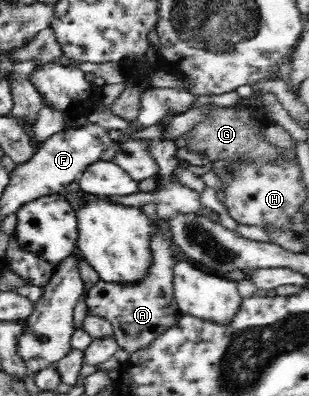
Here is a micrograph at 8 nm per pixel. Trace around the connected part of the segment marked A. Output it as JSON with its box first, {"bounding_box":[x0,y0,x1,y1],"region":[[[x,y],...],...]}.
{"bounding_box":[85,233,181,354],"region":[[[155,233],[148,238],[148,247],[151,248],[151,262],[143,277],[131,283],[100,279],[88,289],[85,298],[88,313],[108,319],[112,323],[119,348],[129,354],[144,349],[149,341],[153,341],[168,326],[175,325],[181,315],[173,291],[173,271],[178,262],[173,243],[161,233]]]}

